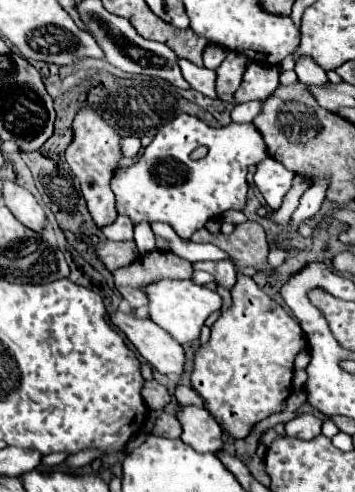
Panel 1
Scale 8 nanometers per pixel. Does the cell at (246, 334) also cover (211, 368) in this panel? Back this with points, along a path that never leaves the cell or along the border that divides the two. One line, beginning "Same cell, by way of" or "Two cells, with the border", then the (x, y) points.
Same cell, by way of (218, 359)

